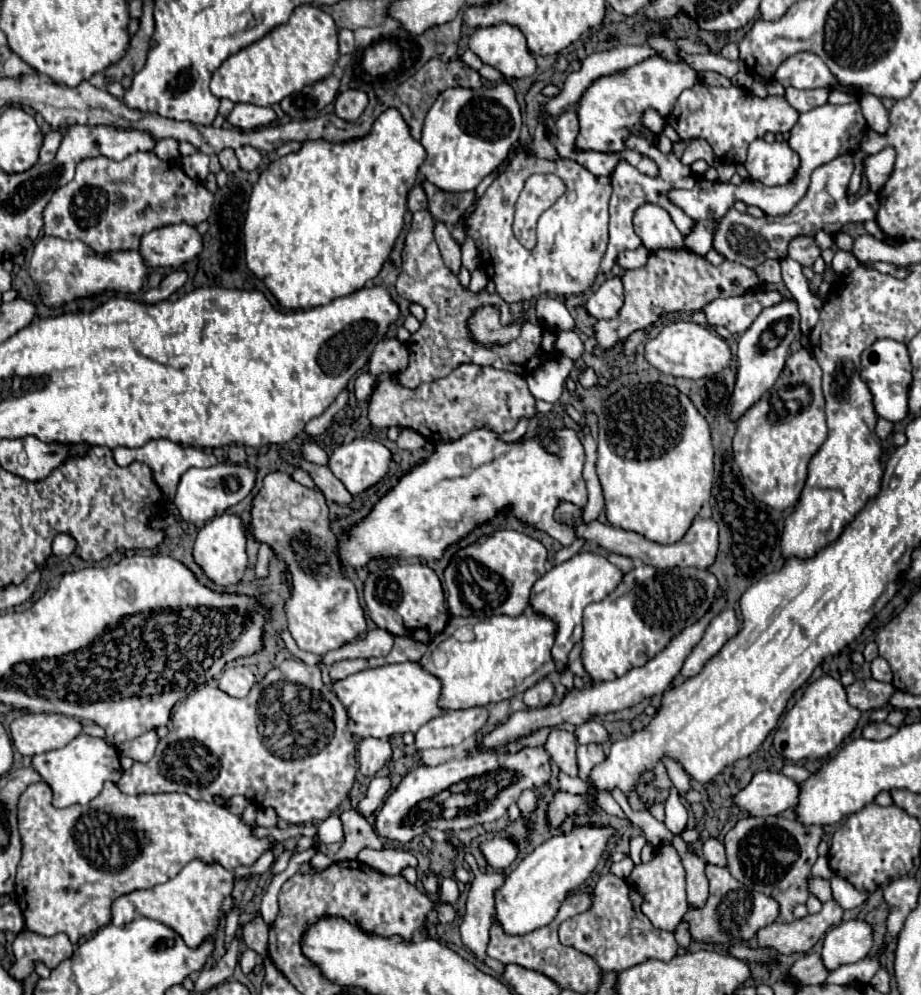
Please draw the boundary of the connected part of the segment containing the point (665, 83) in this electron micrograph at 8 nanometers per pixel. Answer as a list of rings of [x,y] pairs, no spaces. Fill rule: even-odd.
[[[649,57],[625,71],[595,79],[581,99],[575,105],[575,113],[579,119],[579,135],[575,139],[575,151],[623,151],[623,139],[629,133],[643,135],[653,139],[651,131],[645,129],[639,121],[647,107],[657,109],[663,117],[673,109],[675,99],[687,87],[691,87],[699,79],[697,71],[687,63],[669,63],[661,57]]]

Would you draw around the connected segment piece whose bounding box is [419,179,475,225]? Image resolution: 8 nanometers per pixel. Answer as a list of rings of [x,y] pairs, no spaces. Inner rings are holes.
[[[419,179],[419,185],[423,187],[423,191],[427,193],[429,199],[429,213],[433,215],[433,219],[439,219],[447,225],[453,225],[461,219],[463,211],[473,203],[475,193],[445,193],[441,189],[437,189],[435,185],[431,185],[427,179]]]

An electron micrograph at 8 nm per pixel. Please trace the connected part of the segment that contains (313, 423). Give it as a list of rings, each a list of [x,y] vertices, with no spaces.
[[[325,411],[321,417],[315,417],[305,425],[305,433],[309,433],[311,437],[313,437],[313,433],[325,433],[331,427],[331,419],[333,419],[333,415],[329,411]]]

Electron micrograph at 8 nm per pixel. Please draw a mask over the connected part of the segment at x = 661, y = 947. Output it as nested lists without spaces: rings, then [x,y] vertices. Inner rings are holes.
[[[613,873],[599,877],[593,889],[593,907],[587,913],[575,915],[573,919],[561,923],[559,941],[567,947],[591,955],[603,971],[615,973],[635,967],[647,959],[671,961],[679,949],[671,931],[659,931],[643,913],[633,911],[629,901],[629,885],[625,879],[615,877]]]

